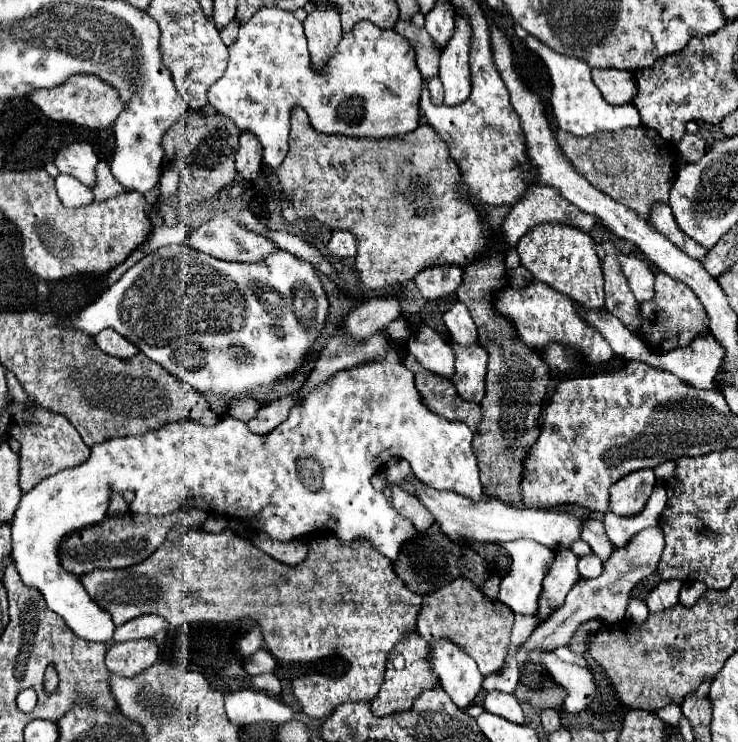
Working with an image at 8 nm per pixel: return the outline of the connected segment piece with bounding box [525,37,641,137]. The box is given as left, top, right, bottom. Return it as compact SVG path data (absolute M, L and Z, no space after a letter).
M525 37L525 45L533 53L537 53L547 67L547 73L549 73L549 79L553 85L551 87L551 109L553 109L557 127L561 131L567 131L577 137L587 137L597 131L619 131L623 127L641 125L639 111L635 111L635 107L631 107L629 103L613 107L601 97L601 91L595 87L595 83L591 79L591 67L583 59L561 55L535 37Z

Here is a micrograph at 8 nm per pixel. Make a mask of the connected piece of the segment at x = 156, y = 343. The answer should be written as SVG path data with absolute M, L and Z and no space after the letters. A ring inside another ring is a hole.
M167 245L133 265L81 313L59 319L59 325L81 331L89 337L95 337L105 327L111 327L137 345L137 349L151 361L159 363L171 375L175 373L187 383L191 383L191 379L231 381L235 387L229 387L229 393L227 387L221 387L221 397L235 399L247 395L259 385L277 385L289 379L301 367L311 349L311 341L317 339L323 329L327 309L329 301L315 267L289 251L279 249L265 261L257 263L231 263L203 255L187 245ZM251 379L257 379L255 387L249 383Z

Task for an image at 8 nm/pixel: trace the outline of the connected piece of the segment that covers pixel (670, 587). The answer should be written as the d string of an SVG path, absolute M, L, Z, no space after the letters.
M669 579L669 581L661 581L655 589L651 589L651 593L647 595L645 603L649 607L651 613L657 611L665 611L667 607L677 605L677 595L681 591L681 581L677 579Z

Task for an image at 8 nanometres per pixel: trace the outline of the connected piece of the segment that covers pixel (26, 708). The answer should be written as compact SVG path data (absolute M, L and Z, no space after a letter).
M26 689L17 696L17 706L23 712L31 712L36 705L36 700L37 695L35 691L33 689Z

